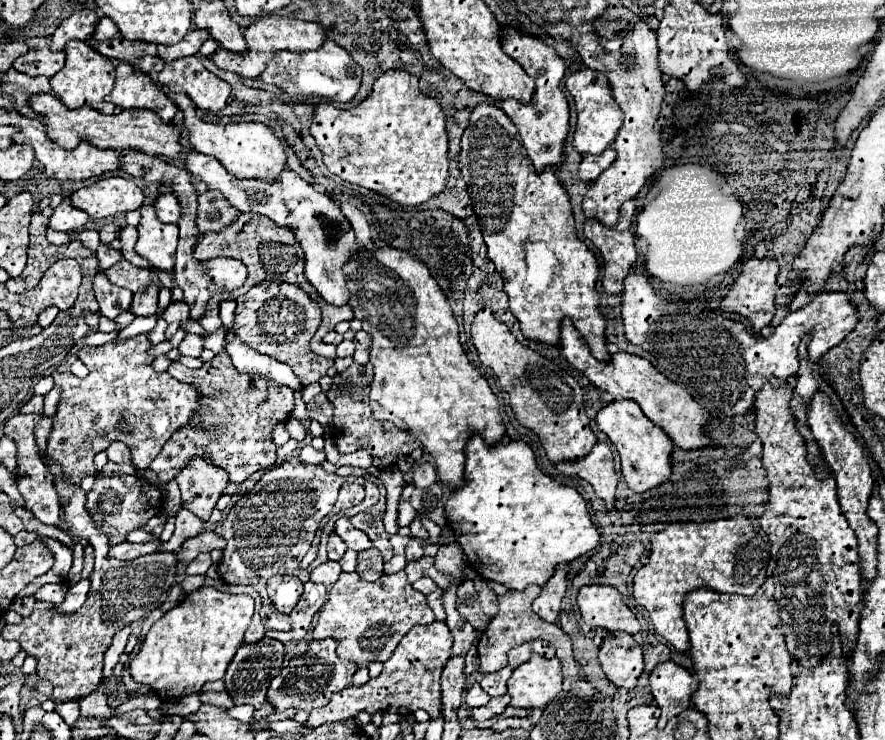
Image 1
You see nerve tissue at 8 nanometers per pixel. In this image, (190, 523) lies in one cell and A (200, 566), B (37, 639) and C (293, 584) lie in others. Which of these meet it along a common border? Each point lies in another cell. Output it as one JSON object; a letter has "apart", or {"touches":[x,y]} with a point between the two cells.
{"A":"apart","B":{"touches":[165,551]},"C":"apart"}

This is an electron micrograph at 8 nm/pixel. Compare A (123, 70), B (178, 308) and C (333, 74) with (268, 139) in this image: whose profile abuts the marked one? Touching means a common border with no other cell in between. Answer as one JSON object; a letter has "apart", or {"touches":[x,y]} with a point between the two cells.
{"A":{"touches":[167,95]},"B":"apart","C":"apart"}

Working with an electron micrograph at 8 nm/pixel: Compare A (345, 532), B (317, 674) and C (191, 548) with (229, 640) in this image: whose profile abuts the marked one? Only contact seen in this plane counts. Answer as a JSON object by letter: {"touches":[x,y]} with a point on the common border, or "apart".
{"A":"apart","B":"apart","C":"apart"}

